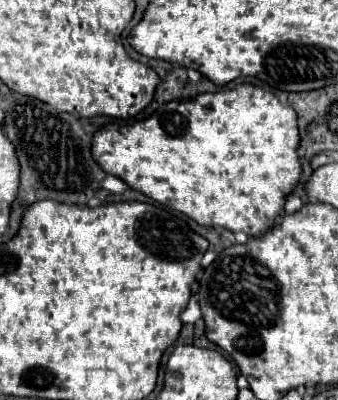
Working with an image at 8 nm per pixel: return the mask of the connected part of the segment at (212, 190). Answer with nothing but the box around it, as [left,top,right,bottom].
[93,84,301,236]

